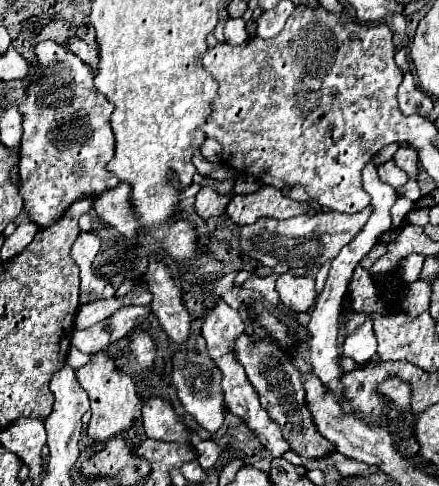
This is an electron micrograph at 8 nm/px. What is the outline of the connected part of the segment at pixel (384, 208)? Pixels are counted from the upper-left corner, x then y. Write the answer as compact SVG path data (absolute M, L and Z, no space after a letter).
M368 162L368 166L364 166L362 170L362 184L364 184L364 190L370 194L372 198L372 206L374 206L374 212L368 220L368 224L364 226L364 230L360 230L360 234L340 250L340 254L332 260L330 264L330 272L328 272L328 278L326 278L326 284L322 288L322 294L318 296L318 302L316 302L316 308L314 312L310 314L310 322L308 322L308 334L310 334L310 362L312 362L312 368L314 368L314 374L320 378L320 382L324 384L324 388L328 388L330 392L334 392L338 396L338 400L342 400L344 396L344 384L342 384L342 376L344 376L344 370L340 366L340 346L338 346L338 336L340 336L340 310L342 310L342 300L344 300L344 294L348 290L348 282L352 278L352 272L354 268L358 266L358 262L362 260L362 256L366 256L370 252L370 248L376 244L376 240L390 230L390 208L394 206L394 202L398 200L398 194L396 190L386 184L386 182L380 182L378 178L378 170L376 170L376 164L374 162Z

